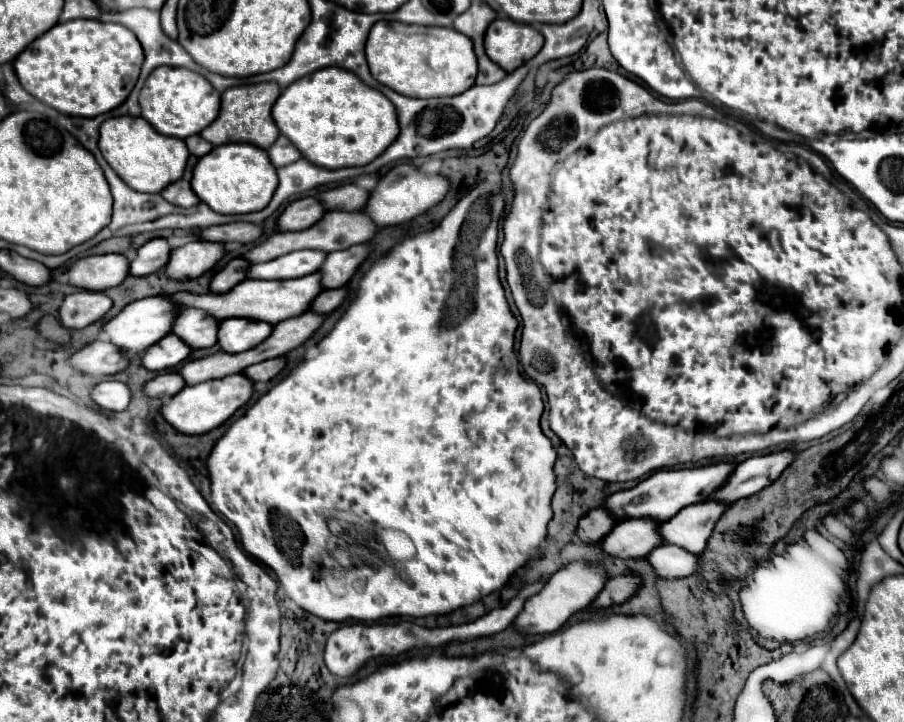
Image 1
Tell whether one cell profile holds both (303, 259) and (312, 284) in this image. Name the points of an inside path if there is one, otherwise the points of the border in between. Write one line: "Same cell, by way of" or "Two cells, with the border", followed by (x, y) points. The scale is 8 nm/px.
Two cells, with the border (247, 278), (253, 278), (255, 279), (255, 281), (282, 281), (303, 278), (305, 275), (313, 274), (314, 272), (320, 272)

